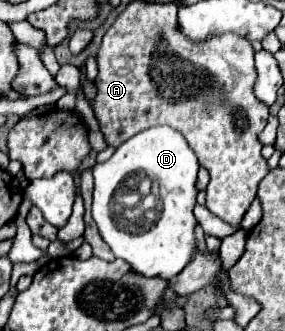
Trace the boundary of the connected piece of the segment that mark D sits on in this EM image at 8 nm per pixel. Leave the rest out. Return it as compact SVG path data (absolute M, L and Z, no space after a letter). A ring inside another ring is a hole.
M154 126L154 128L138 132L136 136L126 140L122 146L118 146L110 160L94 166L94 204L92 204L94 222L98 224L100 236L110 246L112 254L128 262L132 272L144 278L170 280L176 274L180 274L184 266L192 260L196 250L196 236L194 236L196 218L192 214L192 208L196 204L196 188L194 188L196 174L198 174L198 162L188 142L184 142L184 136L180 132L168 126ZM136 172L144 172L148 178L160 184L164 210L150 230L140 234L130 234L126 230L120 230L114 224L110 202L120 182L126 176Z

